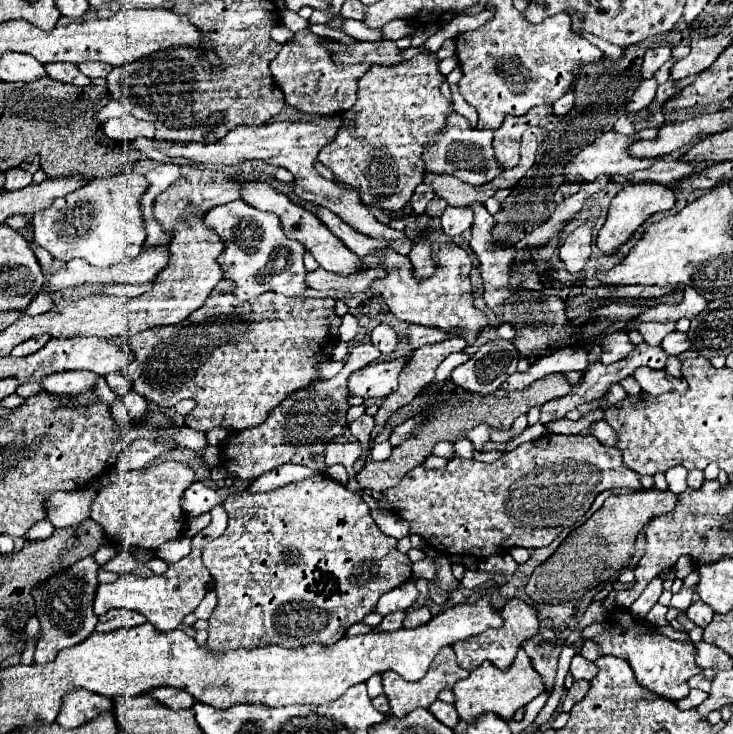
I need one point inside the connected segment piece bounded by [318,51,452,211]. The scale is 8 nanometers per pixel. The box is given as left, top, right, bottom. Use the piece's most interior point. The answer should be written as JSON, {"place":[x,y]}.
{"place":[377,151]}

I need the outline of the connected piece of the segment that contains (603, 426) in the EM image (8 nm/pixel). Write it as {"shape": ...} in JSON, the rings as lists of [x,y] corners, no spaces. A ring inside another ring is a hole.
{"shape":[[[600,419],[600,421],[590,423],[588,429],[592,429],[592,433],[594,433],[602,443],[606,443],[606,445],[614,445],[614,443],[616,443],[616,433],[614,433],[612,427],[606,423],[606,419]]]}

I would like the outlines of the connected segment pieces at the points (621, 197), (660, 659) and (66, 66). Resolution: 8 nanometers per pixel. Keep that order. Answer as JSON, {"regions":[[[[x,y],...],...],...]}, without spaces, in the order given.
{"regions":[[[[642,181],[642,185],[624,185],[624,189],[610,203],[606,223],[596,237],[596,245],[604,253],[614,253],[638,229],[640,223],[644,223],[654,213],[670,211],[674,207],[674,201],[676,201],[676,197],[674,197],[674,191],[670,185],[662,185],[662,183],[654,183],[654,181]]],[[[590,603],[588,605],[588,611],[584,613],[584,617],[580,619],[578,623],[578,629],[566,639],[568,645],[574,645],[578,651],[582,647],[582,639],[580,639],[580,631],[594,623],[594,621],[608,621],[614,625],[614,631],[612,635],[600,635],[600,637],[594,637],[594,641],[600,645],[600,653],[602,655],[614,655],[614,657],[624,657],[630,667],[634,669],[634,675],[638,679],[638,683],[652,691],[652,693],[658,693],[662,697],[668,697],[668,699],[678,699],[678,695],[688,695],[690,689],[686,685],[686,677],[694,675],[694,673],[702,672],[703,669],[696,665],[696,649],[692,643],[680,643],[680,641],[672,641],[664,635],[656,635],[656,633],[650,633],[646,631],[640,623],[644,623],[642,619],[636,619],[630,615],[628,609],[614,609],[610,615],[606,615],[602,609],[600,609],[600,603]]],[[[48,63],[48,65],[44,65],[44,69],[46,69],[48,77],[58,79],[62,83],[70,83],[70,85],[78,85],[78,87],[90,85],[90,79],[86,79],[74,63]]]]}

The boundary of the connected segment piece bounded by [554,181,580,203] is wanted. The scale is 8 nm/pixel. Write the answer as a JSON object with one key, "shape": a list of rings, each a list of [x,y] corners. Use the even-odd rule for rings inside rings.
{"shape":[[[562,181],[562,185],[558,187],[558,191],[554,194],[554,201],[559,203],[572,195],[572,193],[577,193],[579,189],[580,185],[566,185],[566,181]]]}

